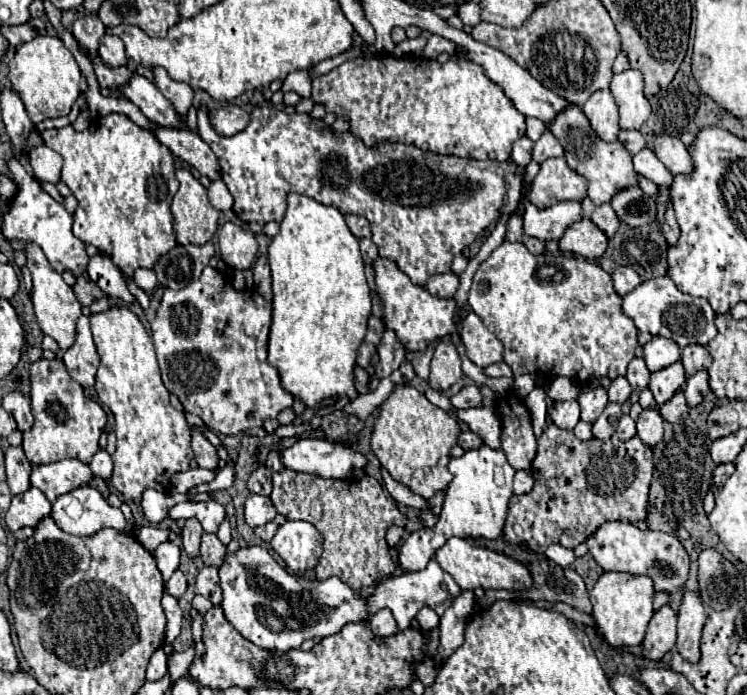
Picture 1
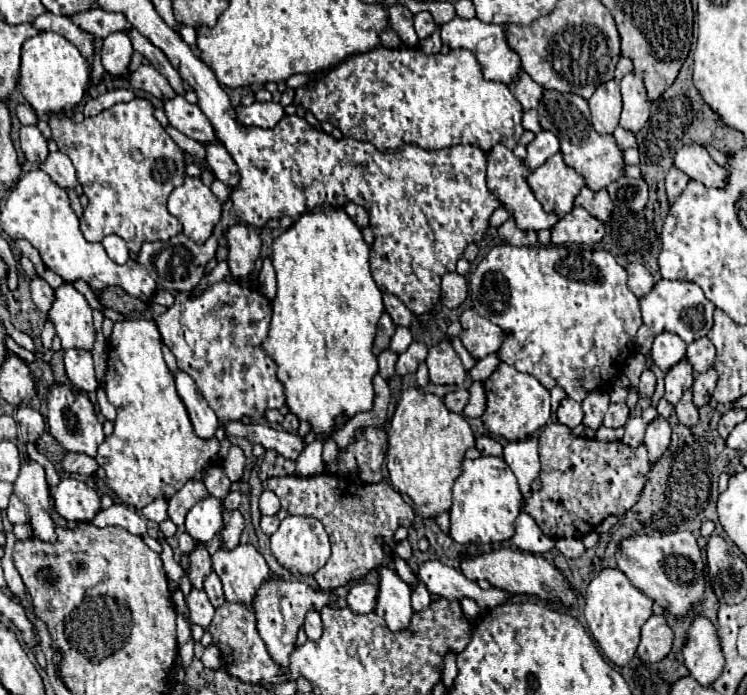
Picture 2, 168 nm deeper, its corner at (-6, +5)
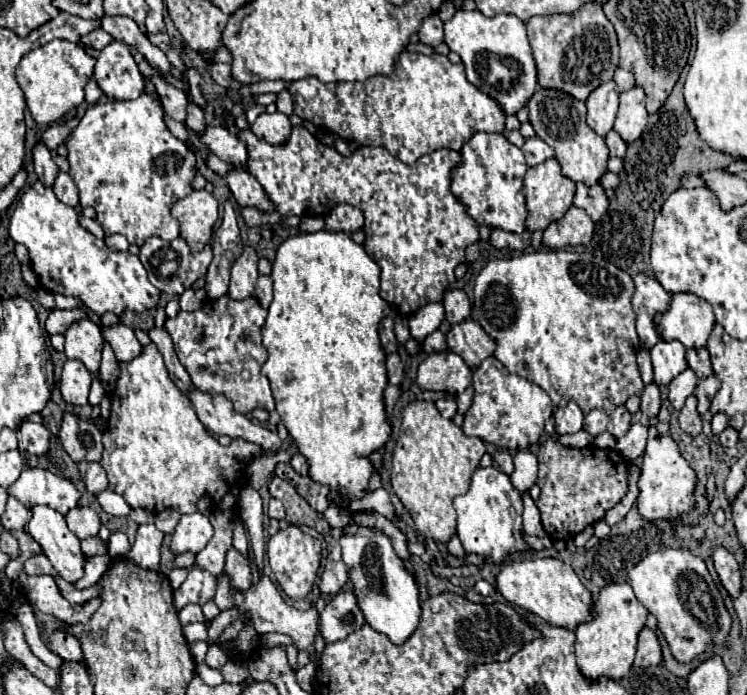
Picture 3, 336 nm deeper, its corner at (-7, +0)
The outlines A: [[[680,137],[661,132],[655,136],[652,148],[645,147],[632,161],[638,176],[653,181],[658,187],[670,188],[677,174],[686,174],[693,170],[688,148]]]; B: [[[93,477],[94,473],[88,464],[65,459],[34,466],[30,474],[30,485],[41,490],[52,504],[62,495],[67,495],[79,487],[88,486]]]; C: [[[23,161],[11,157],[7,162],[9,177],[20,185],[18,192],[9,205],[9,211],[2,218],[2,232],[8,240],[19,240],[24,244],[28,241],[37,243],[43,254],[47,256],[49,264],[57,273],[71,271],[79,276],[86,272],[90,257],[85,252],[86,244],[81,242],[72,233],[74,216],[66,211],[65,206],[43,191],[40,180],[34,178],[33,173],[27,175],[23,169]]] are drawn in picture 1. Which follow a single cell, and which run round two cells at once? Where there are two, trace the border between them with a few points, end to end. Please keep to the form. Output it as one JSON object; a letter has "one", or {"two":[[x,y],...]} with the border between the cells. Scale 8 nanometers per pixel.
{"A":{"two":[[652,148],[651,150],[656,158],[673,176]]},"B":"one","C":"one"}

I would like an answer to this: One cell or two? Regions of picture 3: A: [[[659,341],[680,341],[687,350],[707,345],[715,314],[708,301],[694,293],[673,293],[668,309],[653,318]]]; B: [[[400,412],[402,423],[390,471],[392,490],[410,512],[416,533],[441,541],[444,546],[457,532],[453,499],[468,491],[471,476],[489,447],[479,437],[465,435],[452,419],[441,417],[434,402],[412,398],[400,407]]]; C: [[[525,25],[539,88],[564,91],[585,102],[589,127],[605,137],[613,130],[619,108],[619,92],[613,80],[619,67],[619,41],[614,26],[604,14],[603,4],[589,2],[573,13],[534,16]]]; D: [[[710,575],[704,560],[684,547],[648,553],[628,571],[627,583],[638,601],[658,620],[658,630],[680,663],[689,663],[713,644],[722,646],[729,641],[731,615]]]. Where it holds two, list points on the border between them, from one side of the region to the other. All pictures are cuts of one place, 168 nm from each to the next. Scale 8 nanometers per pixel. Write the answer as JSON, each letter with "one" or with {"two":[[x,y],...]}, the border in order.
{"A":"one","B":"one","C":{"two":[[612,80],[602,82],[587,97],[585,102]]},"D":"one"}

